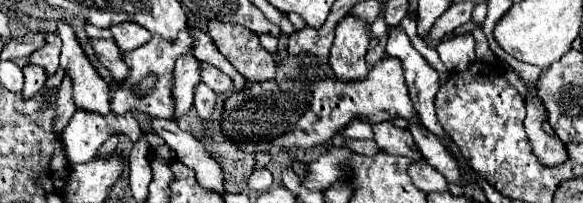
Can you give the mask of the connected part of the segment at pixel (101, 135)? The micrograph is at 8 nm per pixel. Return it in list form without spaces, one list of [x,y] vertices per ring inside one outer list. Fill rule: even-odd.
[[[77,109],[61,133],[65,155],[71,163],[91,161],[99,147],[114,134],[129,135],[133,141],[137,141],[141,127],[131,113],[101,115],[95,111]]]

